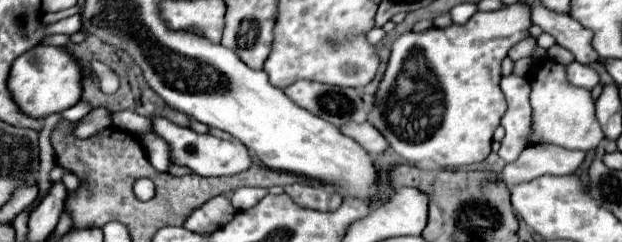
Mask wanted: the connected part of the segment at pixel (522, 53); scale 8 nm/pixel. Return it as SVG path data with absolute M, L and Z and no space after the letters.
M526 37L526 39L518 41L518 43L510 49L508 57L510 57L512 61L518 61L518 59L522 59L522 57L532 57L534 49L536 49L536 39L534 39L534 37Z

